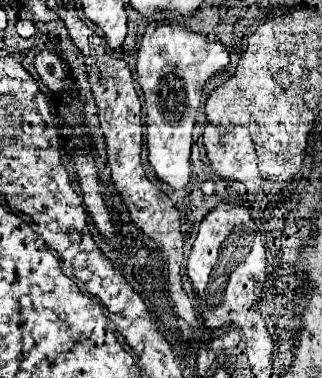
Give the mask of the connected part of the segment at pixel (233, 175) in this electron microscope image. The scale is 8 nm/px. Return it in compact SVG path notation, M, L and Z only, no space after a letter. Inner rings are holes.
M207 124L205 132L203 132L203 144L207 150L207 158L219 178L231 180L231 182L243 182L247 186L249 194L255 194L261 188L263 178L257 170L257 154L255 154L255 146L251 142L247 128L231 128L229 130L229 128ZM223 130L227 130L227 132L223 132Z

